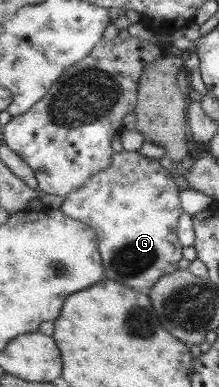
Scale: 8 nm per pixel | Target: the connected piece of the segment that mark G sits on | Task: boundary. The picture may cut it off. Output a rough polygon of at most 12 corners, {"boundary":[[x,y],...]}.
{"boundary":[[139,150],[59,209],[105,279],[148,292],[183,259],[181,189]]}

